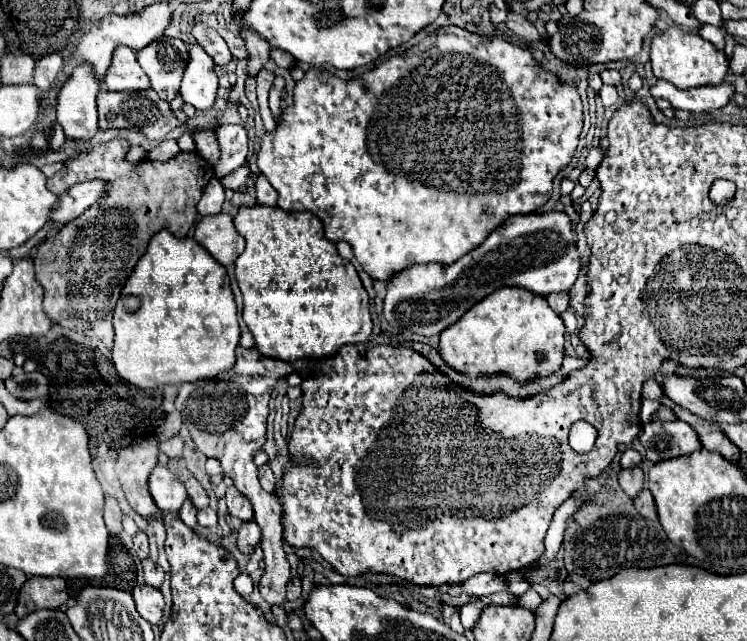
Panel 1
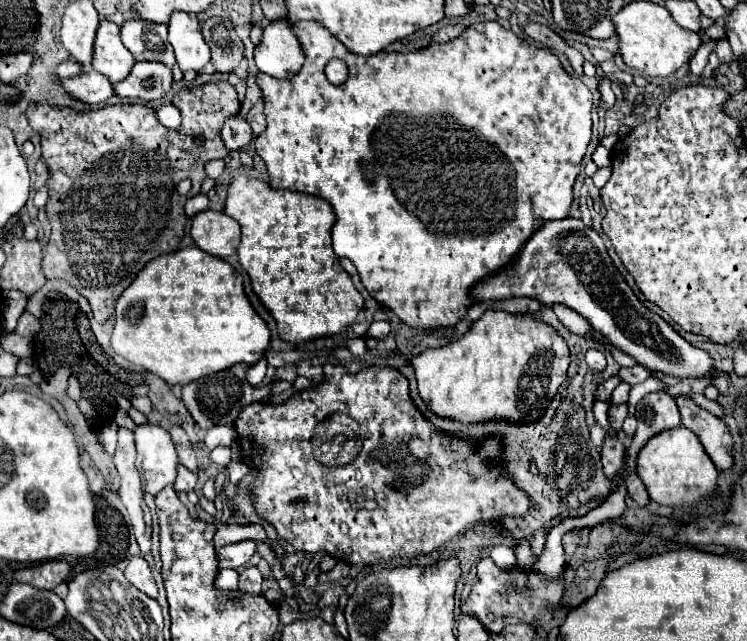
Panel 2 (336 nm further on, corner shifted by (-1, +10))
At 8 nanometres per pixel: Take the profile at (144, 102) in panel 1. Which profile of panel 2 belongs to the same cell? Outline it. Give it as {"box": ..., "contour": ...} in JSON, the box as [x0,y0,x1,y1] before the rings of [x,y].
{"box":[113,63,171,101],"contour":[[[135,63],[129,77],[113,87],[117,97],[157,101],[171,89],[171,69],[161,63]]]}

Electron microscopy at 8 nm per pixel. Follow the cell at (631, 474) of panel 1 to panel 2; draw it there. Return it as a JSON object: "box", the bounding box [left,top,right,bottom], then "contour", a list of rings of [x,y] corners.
{"box":[601,437,625,479],"contour":[[[607,437],[603,451],[601,451],[601,463],[603,463],[603,471],[609,479],[613,479],[617,475],[617,471],[623,467],[625,461],[625,447],[617,437]]]}

